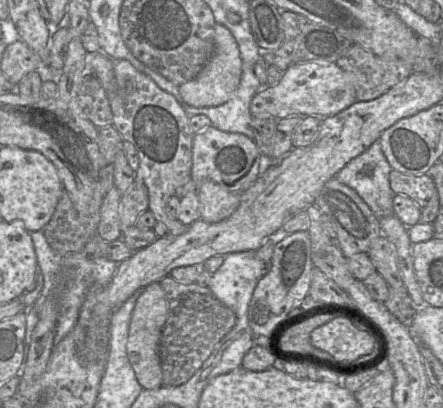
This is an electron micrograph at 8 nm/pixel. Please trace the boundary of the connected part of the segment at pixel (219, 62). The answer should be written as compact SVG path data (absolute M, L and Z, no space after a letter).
M222 24L214 27L214 53L198 76L179 86L184 101L196 108L216 107L227 102L240 84L242 60L238 44L228 28Z

